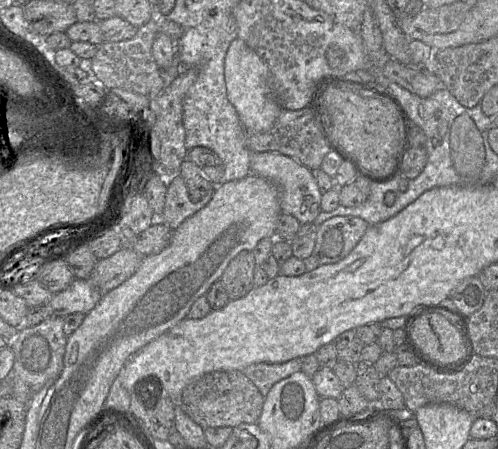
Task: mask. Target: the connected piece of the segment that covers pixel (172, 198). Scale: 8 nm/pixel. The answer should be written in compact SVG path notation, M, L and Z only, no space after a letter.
M180 175L167 176L169 183L165 204L160 223L166 225L172 231L185 219L192 216L211 200L214 190L210 190L198 202L192 202L189 198L188 188Z

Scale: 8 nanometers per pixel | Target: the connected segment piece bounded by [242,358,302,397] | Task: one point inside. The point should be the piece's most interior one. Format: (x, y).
(264, 375)

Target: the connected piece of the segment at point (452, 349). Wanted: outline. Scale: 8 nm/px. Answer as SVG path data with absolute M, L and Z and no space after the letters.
M420 313L412 322L411 340L427 358L441 366L458 361L465 353L457 328L439 313Z

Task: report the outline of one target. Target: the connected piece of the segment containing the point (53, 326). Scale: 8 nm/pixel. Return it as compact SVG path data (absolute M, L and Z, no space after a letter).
M49 317L33 327L15 327L18 328L17 334L8 340L14 353L14 364L6 376L11 385L10 397L28 404L36 392L60 374L67 340L63 324L64 317Z

